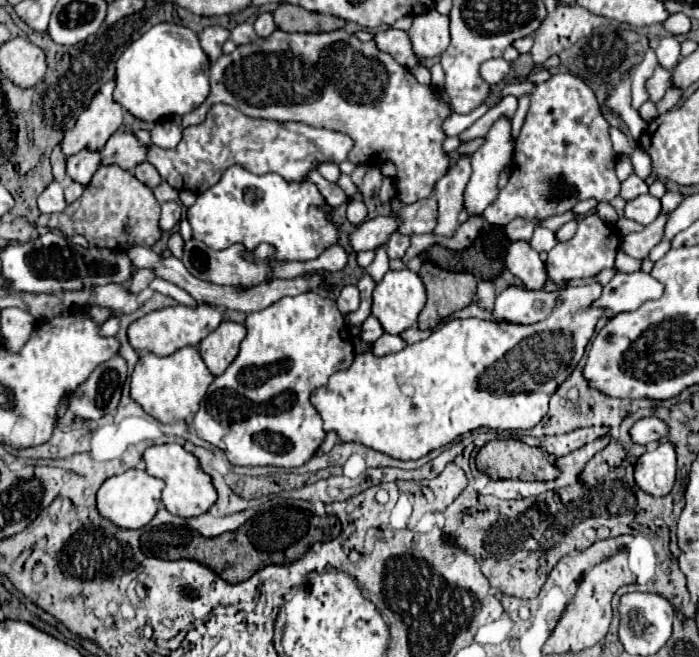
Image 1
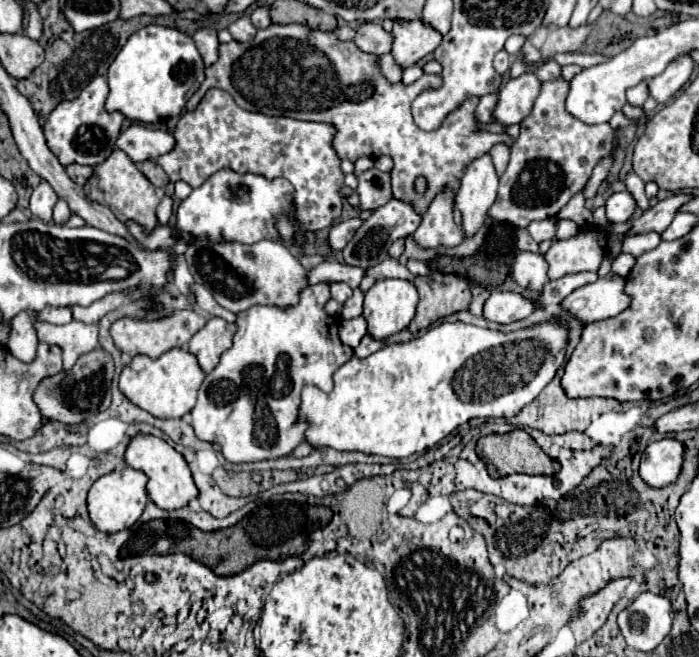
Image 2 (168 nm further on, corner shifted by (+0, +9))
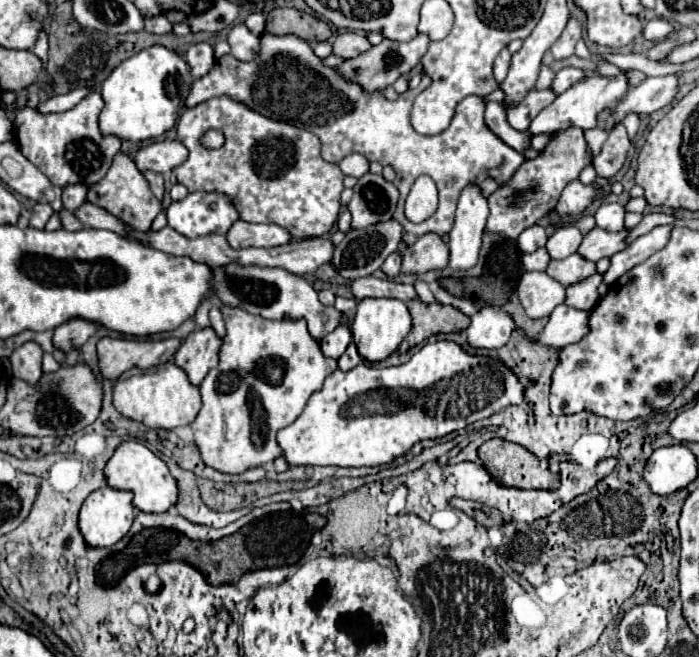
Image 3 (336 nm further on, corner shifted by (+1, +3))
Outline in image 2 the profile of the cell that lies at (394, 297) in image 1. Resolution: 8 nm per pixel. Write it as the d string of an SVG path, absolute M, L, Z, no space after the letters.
M378 280L364 298L364 318L368 322L368 334L376 340L404 330L414 318L418 306L418 290L408 280Z

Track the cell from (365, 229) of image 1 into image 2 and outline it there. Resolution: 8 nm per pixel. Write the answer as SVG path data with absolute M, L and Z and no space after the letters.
M350 218L350 220L342 220L338 224L332 226L330 230L330 236L328 236L328 244L332 250L342 250L350 240L352 240L352 234L364 224L362 218Z

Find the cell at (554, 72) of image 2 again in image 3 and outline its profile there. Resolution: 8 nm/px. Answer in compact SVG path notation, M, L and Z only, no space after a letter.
M563 68L563 70L557 72L551 90L553 90L555 94L563 94L567 88L571 88L571 84L577 84L577 82L583 80L583 78L585 78L585 72L583 72L583 70L577 70L577 68Z

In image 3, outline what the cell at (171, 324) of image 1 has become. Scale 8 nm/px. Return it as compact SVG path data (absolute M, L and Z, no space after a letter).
M101 338L97 342L97 356L99 356L99 372L105 380L117 380L125 370L137 366L137 368L153 368L157 364L169 362L173 354L179 348L177 338L167 338L167 340L135 340L135 338Z

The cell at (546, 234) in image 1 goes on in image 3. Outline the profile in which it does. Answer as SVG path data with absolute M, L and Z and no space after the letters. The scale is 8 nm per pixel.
M531 226L525 232L521 232L521 236L517 238L517 246L523 254L535 252L537 248L545 246L545 242L547 242L547 234L545 234L545 228L541 226Z

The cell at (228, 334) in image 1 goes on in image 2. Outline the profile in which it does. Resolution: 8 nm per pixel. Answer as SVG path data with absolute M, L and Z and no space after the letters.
M210 318L206 326L194 334L188 350L198 358L206 374L218 366L220 356L232 346L234 334L236 324L230 324L222 318Z

